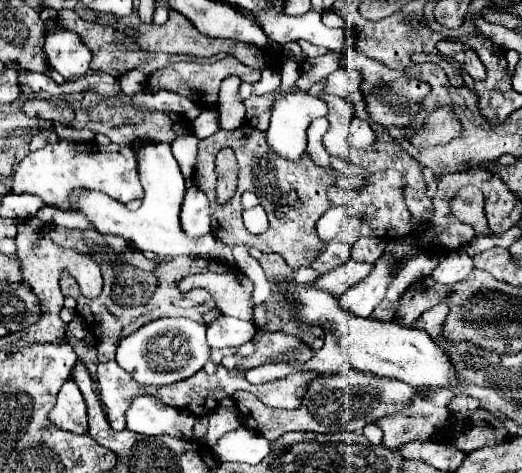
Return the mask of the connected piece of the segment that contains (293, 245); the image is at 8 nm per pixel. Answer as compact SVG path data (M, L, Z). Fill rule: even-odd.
M249 123L241 125L235 131L223 131L219 129L217 135L211 135L207 139L199 141L199 163L203 167L197 167L197 177L195 177L195 185L207 195L209 205L211 205L211 229L213 233L229 245L247 245L247 247L255 247L263 253L279 253L285 263L291 269L301 269L301 267L311 267L313 259L317 259L317 255L325 249L325 243L319 239L315 225L319 221L319 217L331 209L327 191L329 187L337 185L337 179L331 177L331 173L325 167L319 167L313 163L313 159L309 157L309 153L305 151L305 155L301 155L301 159L281 159L281 155L273 155L273 151L269 151L267 139L263 131L257 131L255 127L249 127ZM223 147L231 147L235 149L237 161L239 161L239 187L237 193L243 195L245 191L253 191L261 205L263 205L269 220L269 229L263 235L251 235L245 225L243 225L243 207L241 201L229 201L225 207L217 205L215 201L215 193L213 193L213 163L215 163L215 155L219 149ZM297 189L297 193L301 195L303 205L301 207L291 207L287 203L289 199L289 191Z

